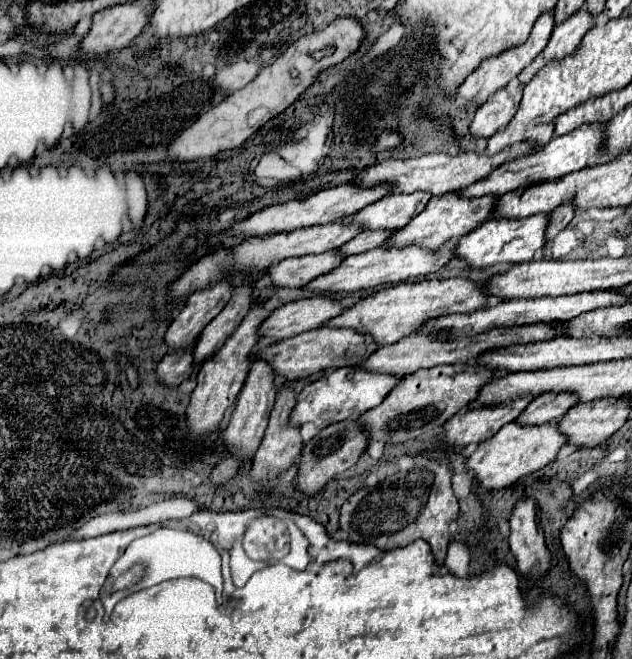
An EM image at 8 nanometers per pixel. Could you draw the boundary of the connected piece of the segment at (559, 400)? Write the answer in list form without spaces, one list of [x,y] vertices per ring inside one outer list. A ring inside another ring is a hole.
[[[543,393],[541,397],[535,397],[525,411],[517,417],[515,423],[519,425],[545,425],[551,421],[561,419],[569,407],[577,403],[577,397],[571,393]]]

